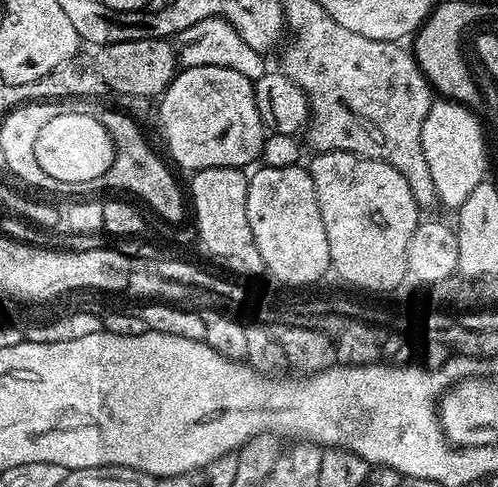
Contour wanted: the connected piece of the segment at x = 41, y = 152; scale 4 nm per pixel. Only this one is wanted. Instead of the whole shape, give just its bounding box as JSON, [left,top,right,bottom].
[36,114,114,186]

